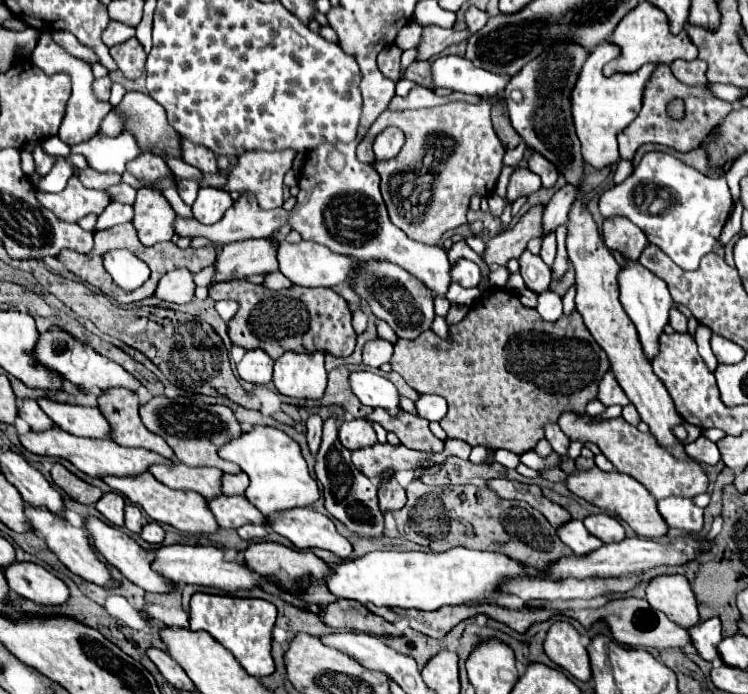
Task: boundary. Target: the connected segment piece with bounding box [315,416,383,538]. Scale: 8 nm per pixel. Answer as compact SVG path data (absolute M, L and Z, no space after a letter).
M331 416L323 424L323 442L315 456L317 460L315 476L323 486L325 508L329 510L331 516L335 516L355 534L363 538L381 536L383 534L383 512L379 510L379 504L377 504L377 486L365 474L359 474L355 466L351 466L351 452L341 446L337 438L337 426L339 426L339 420L335 416Z

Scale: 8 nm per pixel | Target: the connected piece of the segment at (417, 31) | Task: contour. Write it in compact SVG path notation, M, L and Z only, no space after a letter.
M409 22L395 38L395 46L401 48L401 50L409 50L409 48L415 48L419 44L419 38L421 38L421 26L417 22Z

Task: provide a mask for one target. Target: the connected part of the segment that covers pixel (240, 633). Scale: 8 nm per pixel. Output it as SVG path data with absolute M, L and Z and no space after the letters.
M193 594L191 596L191 630L209 632L219 644L231 650L239 664L257 678L275 672L275 662L271 656L271 630L275 626L277 608L271 602L257 598L233 598L233 596L213 596L213 594Z

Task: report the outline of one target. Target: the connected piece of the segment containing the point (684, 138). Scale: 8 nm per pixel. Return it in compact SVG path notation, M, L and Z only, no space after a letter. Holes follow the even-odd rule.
M657 64L657 68L653 70L643 90L643 106L641 106L639 116L619 134L619 154L621 158L631 160L635 150L643 142L655 142L655 144L675 148L679 152L689 152L697 148L703 142L703 138L707 138L707 134L711 134L711 130L715 130L715 126L719 126L725 120L725 116L727 116L727 102L713 96L707 84L697 84L697 86L681 84L673 76L667 64ZM675 98L681 98L685 102L687 118L683 118L683 122L673 122L671 118L667 118L667 102Z

